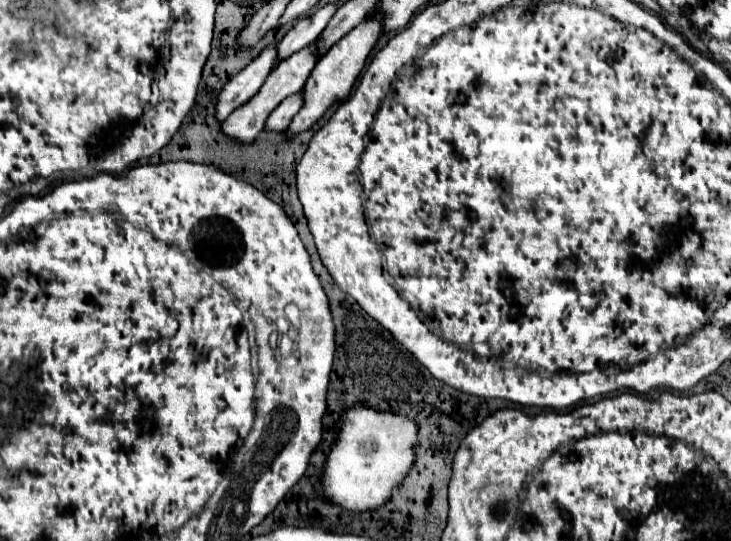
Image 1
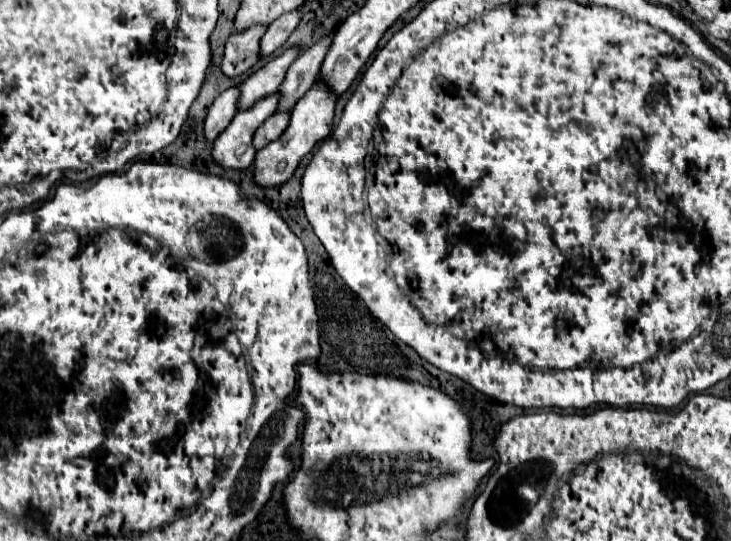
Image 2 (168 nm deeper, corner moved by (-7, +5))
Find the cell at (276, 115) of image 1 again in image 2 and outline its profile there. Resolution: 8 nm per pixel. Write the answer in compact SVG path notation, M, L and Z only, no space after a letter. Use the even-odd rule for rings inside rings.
M283 112L273 114L271 118L267 118L267 120L257 128L257 132L253 134L253 146L255 146L255 150L261 150L261 148L267 146L269 142L277 140L277 138L283 134L283 130L287 128L287 124L289 124L289 114L283 114Z

